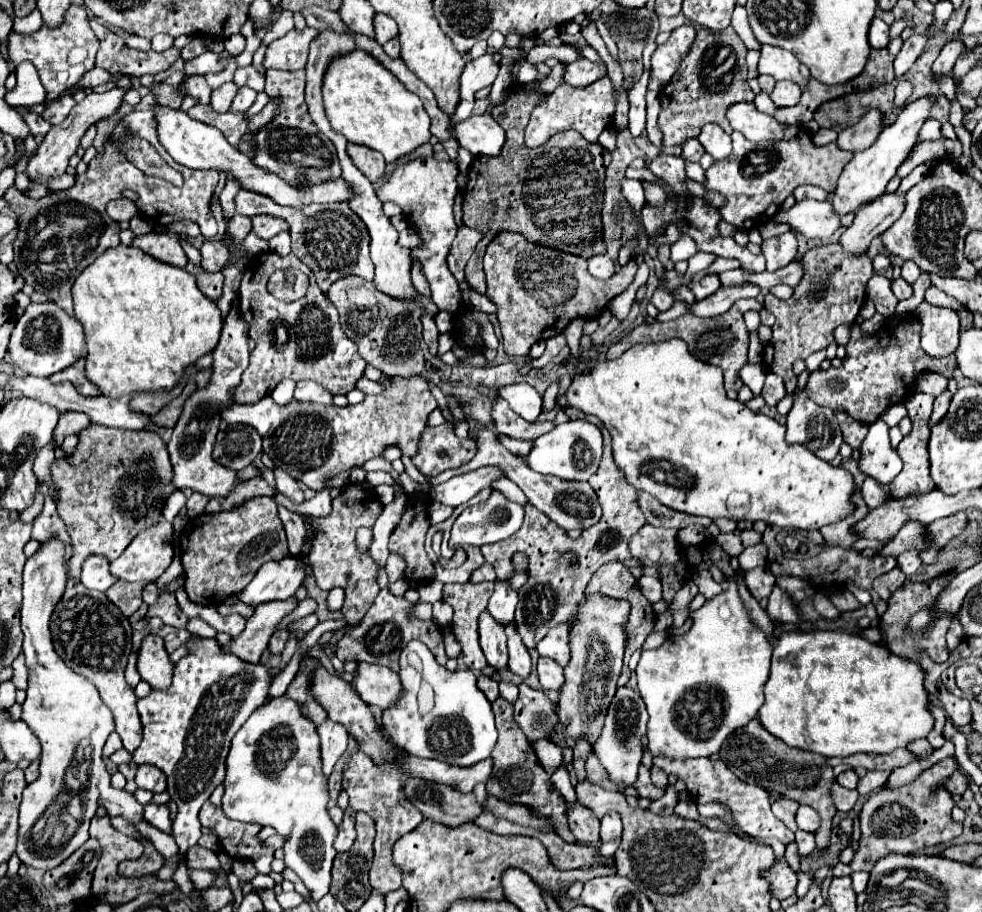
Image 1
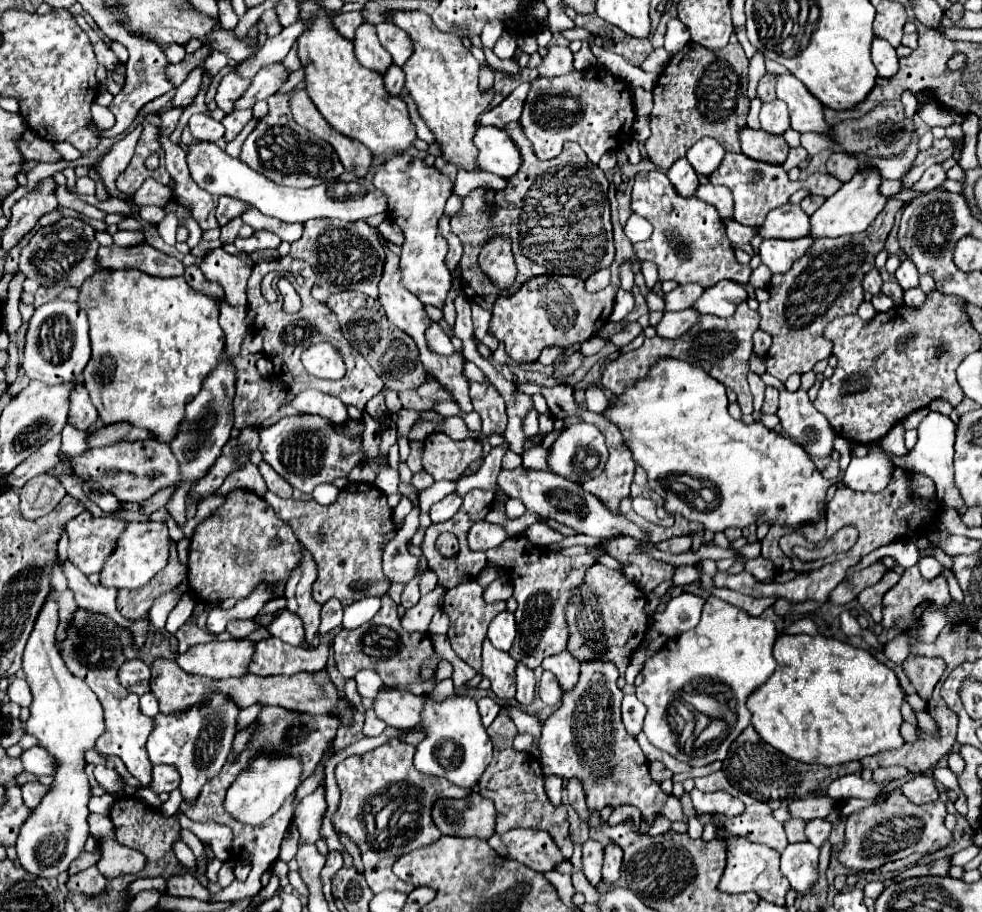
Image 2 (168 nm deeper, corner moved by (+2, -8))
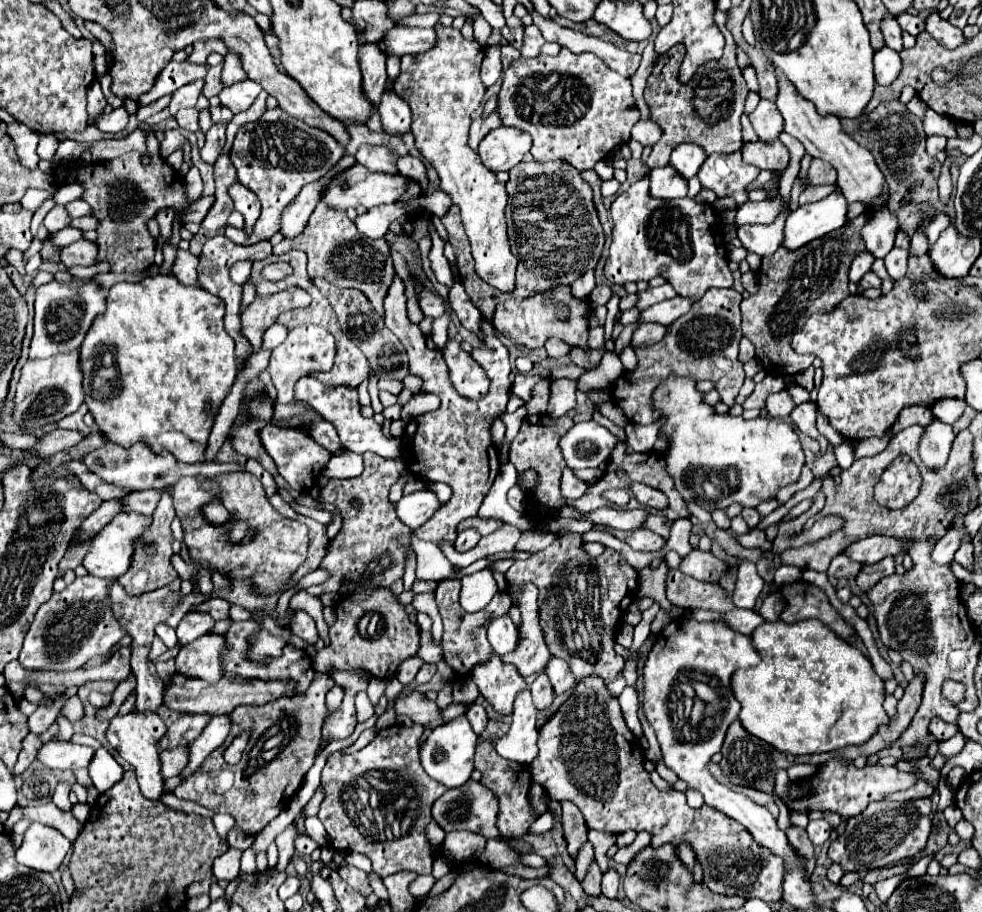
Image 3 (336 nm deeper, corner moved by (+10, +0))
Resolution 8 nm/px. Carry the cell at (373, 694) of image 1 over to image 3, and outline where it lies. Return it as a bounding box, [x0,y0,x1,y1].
[395,693,443,729]

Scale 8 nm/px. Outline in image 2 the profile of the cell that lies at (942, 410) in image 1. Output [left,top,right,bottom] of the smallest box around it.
[893,411,965,513]

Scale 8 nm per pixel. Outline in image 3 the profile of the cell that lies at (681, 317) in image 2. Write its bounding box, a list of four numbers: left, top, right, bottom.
[631,323,665,349]

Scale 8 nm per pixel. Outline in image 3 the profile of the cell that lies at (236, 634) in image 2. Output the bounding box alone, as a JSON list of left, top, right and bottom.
[197,599,231,621]

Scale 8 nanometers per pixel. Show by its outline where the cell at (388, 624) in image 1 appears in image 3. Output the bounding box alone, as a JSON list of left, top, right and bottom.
[313,585,419,679]

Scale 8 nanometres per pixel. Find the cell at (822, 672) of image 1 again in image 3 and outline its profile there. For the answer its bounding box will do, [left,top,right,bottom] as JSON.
[731,619,889,755]

